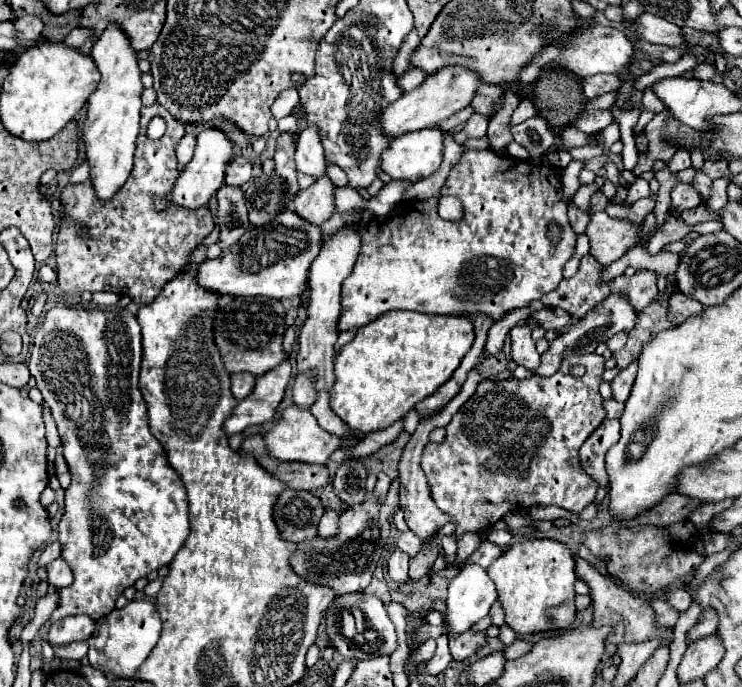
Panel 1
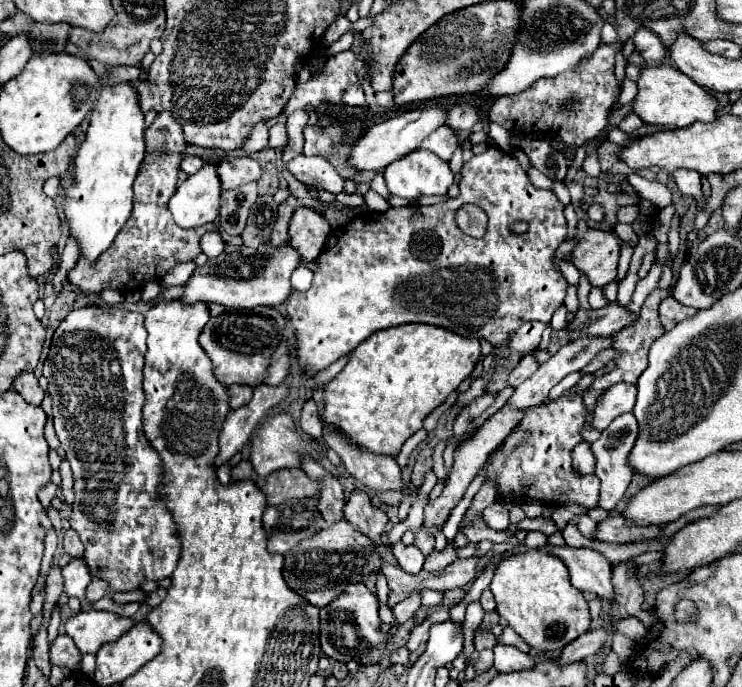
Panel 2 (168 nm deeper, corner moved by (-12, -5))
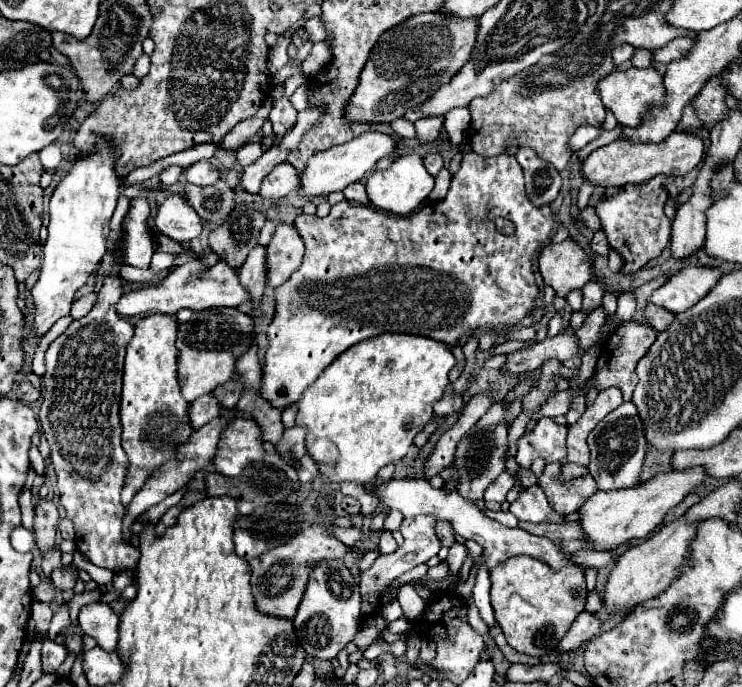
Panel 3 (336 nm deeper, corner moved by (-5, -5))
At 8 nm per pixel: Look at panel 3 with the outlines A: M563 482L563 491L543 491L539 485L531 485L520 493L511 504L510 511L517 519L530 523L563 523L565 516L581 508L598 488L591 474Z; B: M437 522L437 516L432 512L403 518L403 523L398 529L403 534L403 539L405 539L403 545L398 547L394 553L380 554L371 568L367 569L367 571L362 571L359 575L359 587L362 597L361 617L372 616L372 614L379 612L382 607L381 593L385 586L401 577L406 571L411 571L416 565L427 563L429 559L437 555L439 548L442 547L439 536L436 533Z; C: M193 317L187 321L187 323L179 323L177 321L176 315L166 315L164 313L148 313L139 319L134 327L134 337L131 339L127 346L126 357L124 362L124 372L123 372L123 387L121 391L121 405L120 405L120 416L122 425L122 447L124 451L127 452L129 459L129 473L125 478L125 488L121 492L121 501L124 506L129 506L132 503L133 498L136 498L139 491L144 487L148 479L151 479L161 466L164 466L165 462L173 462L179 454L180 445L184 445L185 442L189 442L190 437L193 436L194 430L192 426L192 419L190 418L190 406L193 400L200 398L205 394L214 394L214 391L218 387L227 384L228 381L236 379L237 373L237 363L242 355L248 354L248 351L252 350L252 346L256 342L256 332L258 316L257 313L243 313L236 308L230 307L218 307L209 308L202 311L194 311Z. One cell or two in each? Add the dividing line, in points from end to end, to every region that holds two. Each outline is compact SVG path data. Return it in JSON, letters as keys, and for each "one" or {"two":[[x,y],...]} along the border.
{"A":{"two":[[545,493],[548,504],[554,510],[565,515]]},"B":"one","C":{"two":[[180,324],[175,340],[179,351],[177,371],[180,391],[190,402]]}}

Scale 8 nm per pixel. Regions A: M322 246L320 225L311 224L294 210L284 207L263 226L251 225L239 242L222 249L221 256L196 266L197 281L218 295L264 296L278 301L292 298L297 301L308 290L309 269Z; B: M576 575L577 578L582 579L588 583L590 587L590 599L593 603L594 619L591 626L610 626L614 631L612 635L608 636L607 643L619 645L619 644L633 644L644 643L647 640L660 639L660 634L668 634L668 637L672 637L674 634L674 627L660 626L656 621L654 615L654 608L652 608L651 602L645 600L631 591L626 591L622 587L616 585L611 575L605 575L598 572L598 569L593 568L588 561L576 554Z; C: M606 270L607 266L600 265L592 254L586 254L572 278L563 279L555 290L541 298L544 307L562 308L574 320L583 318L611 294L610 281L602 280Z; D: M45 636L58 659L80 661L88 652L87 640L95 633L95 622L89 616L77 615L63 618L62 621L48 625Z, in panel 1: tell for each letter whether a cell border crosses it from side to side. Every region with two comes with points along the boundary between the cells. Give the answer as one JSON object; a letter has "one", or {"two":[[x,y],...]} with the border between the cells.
{"A":"one","B":"one","C":"one","D":{"two":[[86,641],[69,641],[62,645],[53,646]]}}

